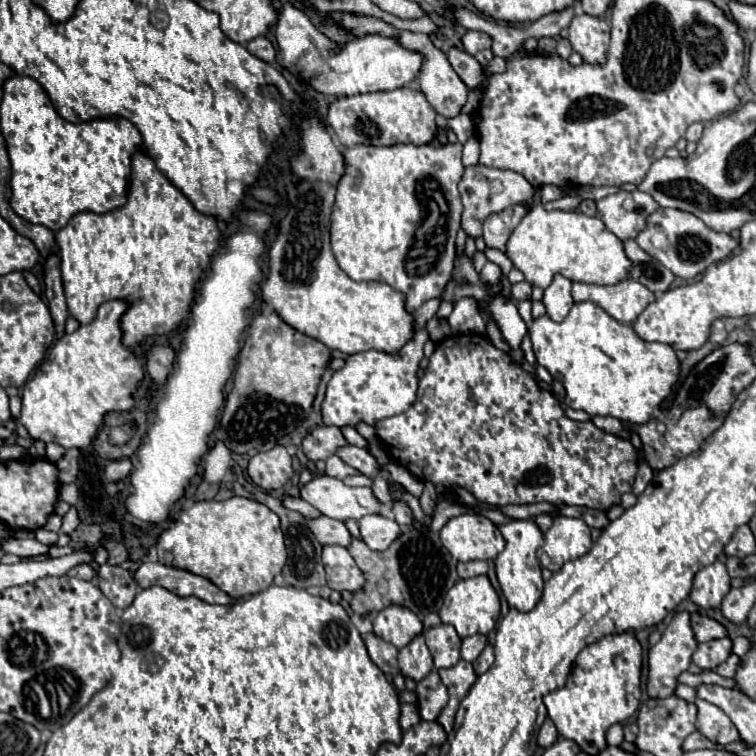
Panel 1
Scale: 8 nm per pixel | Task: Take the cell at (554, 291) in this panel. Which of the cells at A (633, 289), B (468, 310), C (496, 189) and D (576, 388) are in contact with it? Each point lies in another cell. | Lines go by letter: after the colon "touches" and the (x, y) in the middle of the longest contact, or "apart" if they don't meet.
A: touches (571, 292)
B: apart
C: apart
D: touches (563, 319)

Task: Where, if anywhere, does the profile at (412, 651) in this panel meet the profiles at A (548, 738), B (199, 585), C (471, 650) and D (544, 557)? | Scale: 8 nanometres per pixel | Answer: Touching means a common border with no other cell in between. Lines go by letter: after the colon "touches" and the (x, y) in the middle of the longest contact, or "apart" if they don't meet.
A: apart
B: apart
C: apart
D: apart

